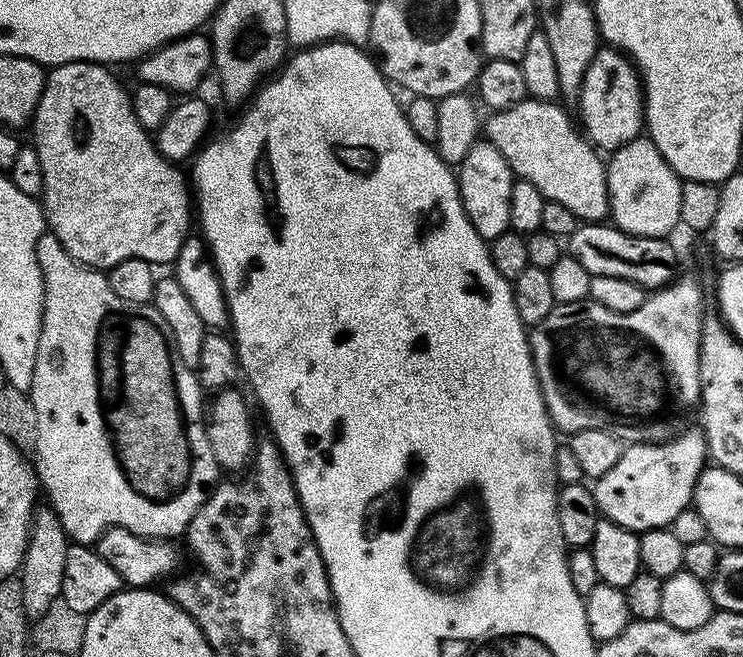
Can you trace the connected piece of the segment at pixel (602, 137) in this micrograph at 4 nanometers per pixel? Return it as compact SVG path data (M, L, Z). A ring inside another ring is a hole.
M611 46L601 47L594 62L590 62L590 70L586 70L578 107L584 119L583 131L597 149L615 150L637 139L645 122L644 93L635 64L623 52Z

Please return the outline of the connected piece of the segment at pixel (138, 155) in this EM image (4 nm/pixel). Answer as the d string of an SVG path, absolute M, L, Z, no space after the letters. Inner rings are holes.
M79 60L73 64L55 65L47 73L42 98L38 102L35 114L30 122L30 129L34 140L33 147L38 150L38 158L41 159L43 174L43 194L40 197L41 207L44 209L44 221L59 240L59 244L72 258L88 268L106 272L113 268L118 262L125 261L126 258L142 258L154 266L160 264L168 265L173 263L181 249L182 242L189 235L190 214L192 210L192 196L188 185L187 177L177 169L171 161L165 159L157 150L153 137L145 131L140 122L136 119L133 112L132 98L129 89L123 88L114 77L111 76L109 69L103 64L90 64L86 60Z

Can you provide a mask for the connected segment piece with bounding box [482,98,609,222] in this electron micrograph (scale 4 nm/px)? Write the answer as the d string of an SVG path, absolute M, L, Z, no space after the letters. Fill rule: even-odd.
M529 98L501 112L492 112L489 120L487 117L483 121L483 135L498 146L502 158L506 158L519 179L534 182L534 186L542 190L545 200L559 202L561 206L574 210L577 221L603 221L609 215L605 161L558 105L551 100Z

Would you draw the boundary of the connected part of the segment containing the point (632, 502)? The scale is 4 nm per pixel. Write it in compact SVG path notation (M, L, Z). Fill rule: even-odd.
M681 431L670 440L659 442L632 442L625 447L622 458L618 458L618 466L613 466L609 472L602 474L595 481L594 491L603 519L614 522L626 530L642 533L651 528L666 528L672 525L674 518L682 514L692 504L692 495L696 482L706 467L708 447L704 445L703 431Z

